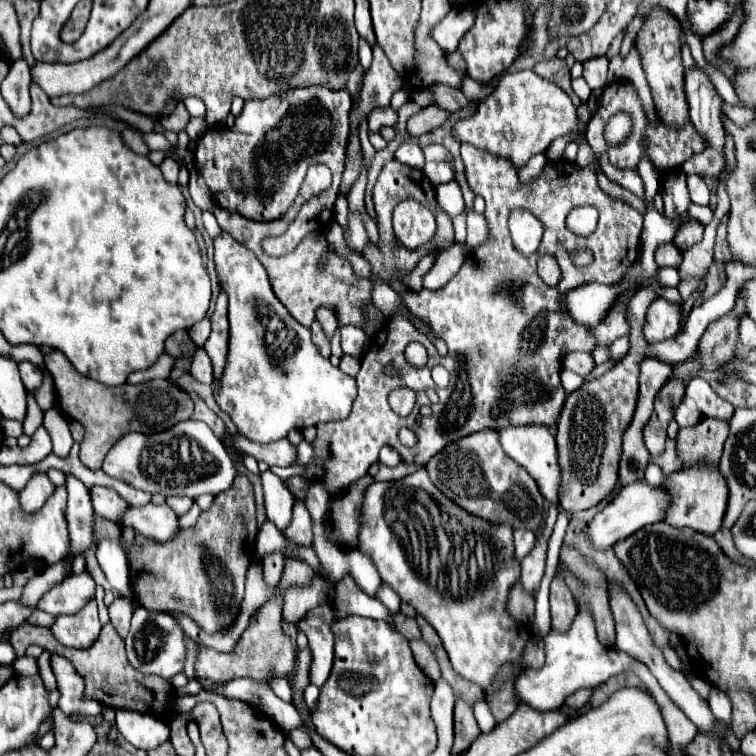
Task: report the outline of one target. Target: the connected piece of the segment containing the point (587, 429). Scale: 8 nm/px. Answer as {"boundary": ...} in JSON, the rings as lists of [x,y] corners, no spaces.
{"boundary":[[[627,353],[621,361],[615,363],[611,371],[605,375],[583,383],[575,393],[569,393],[559,415],[557,423],[557,455],[561,467],[561,483],[559,483],[559,507],[563,511],[583,511],[589,507],[599,505],[617,485],[617,471],[621,459],[621,437],[623,431],[629,427],[631,417],[637,405],[637,391],[639,391],[639,353]]]}

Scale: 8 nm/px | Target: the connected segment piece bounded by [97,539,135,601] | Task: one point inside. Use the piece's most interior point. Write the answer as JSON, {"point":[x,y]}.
{"point":[111,558]}

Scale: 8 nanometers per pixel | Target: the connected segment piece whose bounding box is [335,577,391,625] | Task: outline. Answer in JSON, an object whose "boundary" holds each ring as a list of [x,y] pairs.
{"boundary":[[[345,577],[337,585],[337,599],[335,599],[335,619],[343,619],[347,615],[365,615],[365,617],[375,617],[383,619],[391,625],[389,619],[389,609],[381,605],[375,597],[369,597],[359,589],[359,585],[351,579]]]}

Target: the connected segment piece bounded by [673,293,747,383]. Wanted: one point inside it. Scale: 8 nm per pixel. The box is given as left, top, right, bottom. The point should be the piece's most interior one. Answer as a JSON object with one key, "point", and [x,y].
{"point":[718,344]}

